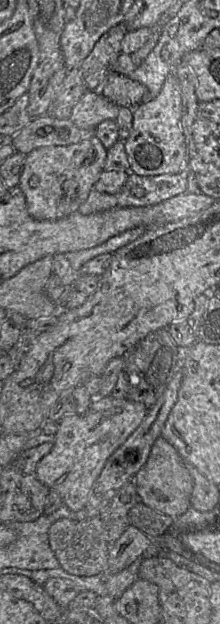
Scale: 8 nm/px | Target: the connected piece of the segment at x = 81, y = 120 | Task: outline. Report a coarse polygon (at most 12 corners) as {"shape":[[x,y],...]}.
{"shape":[[87,90],[70,121],[95,129],[115,120],[120,107],[99,91]]}

